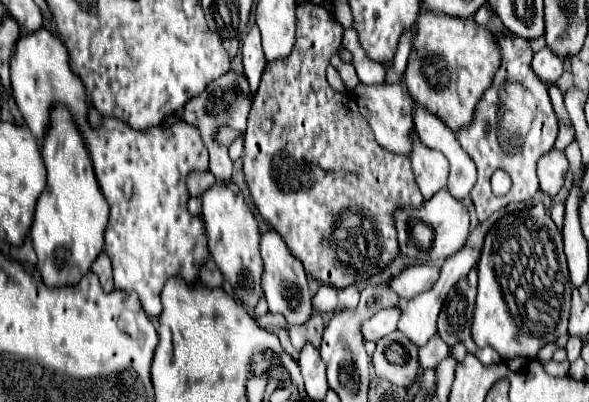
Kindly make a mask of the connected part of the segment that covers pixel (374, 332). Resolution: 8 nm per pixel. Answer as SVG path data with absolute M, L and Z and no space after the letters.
M387 308L387 310L379 310L375 316L371 316L369 320L365 320L361 324L361 334L363 340L373 340L377 342L379 338L383 338L385 334L391 334L397 330L397 320L399 320L401 310L397 308Z

